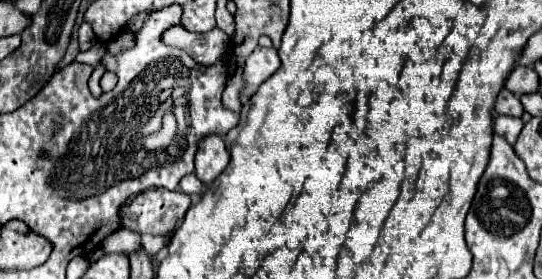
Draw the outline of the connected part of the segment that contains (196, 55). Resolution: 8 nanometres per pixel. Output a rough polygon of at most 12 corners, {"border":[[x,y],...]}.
{"border":[[182,26],[164,42],[208,66],[224,54],[230,38],[220,28],[194,34]]}

